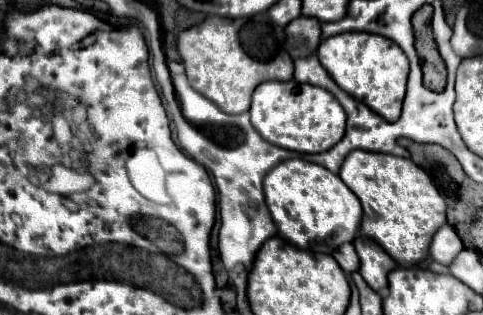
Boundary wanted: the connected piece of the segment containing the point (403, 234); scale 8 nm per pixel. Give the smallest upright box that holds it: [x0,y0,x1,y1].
[339,151,447,265]

